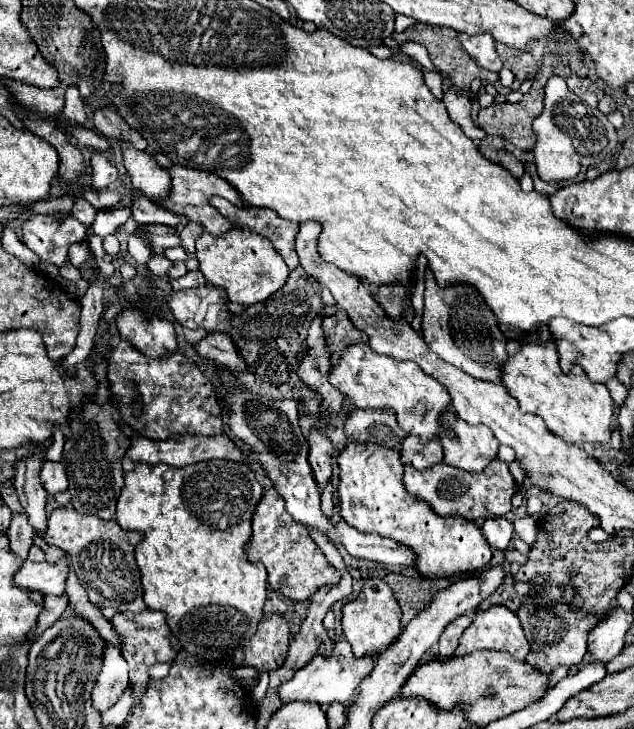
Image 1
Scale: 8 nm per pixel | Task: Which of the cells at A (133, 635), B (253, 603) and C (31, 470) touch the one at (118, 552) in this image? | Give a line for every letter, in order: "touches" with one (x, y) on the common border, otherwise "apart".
A: touches (133, 612)
B: touches (135, 557)
C: touches (46, 525)

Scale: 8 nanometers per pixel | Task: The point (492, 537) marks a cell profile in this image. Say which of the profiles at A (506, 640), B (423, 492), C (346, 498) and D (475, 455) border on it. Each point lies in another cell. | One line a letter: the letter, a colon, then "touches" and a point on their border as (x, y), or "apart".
A: apart
B: touches (495, 516)
C: touches (485, 539)
D: apart

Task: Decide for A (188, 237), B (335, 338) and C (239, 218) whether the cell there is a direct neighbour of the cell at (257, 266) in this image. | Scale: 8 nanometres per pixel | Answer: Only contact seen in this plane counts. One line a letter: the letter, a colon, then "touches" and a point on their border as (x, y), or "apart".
A: touches (195, 243)
B: apart
C: touches (265, 238)

